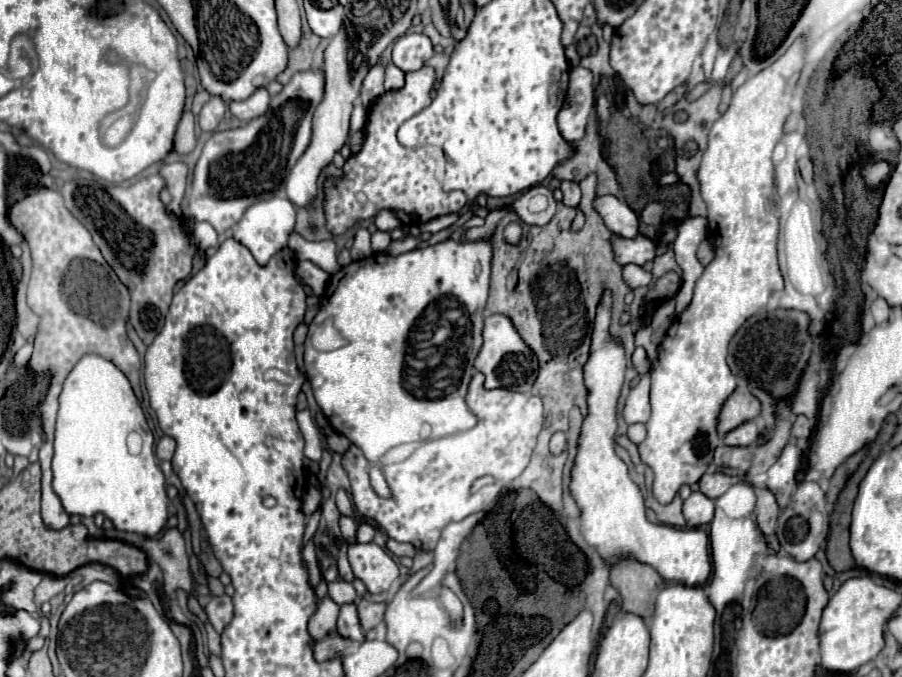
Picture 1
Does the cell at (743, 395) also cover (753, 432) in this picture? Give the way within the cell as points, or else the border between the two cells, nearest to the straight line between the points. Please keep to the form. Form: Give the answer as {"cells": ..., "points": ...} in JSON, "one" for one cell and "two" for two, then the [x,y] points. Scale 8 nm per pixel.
{"cells":"two","points":[[721,439],[727,433],[729,433],[729,431],[733,431],[733,429],[739,427],[739,425],[742,425],[747,421],[757,420]]}

